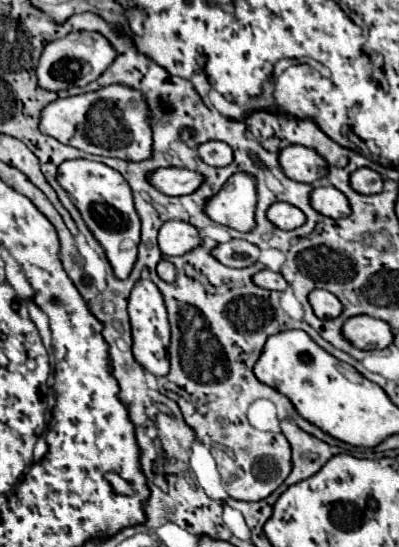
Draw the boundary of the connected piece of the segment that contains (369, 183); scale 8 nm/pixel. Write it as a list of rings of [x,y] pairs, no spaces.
[[[359,168],[351,174],[351,186],[359,194],[379,194],[383,190],[383,178],[371,168]]]

